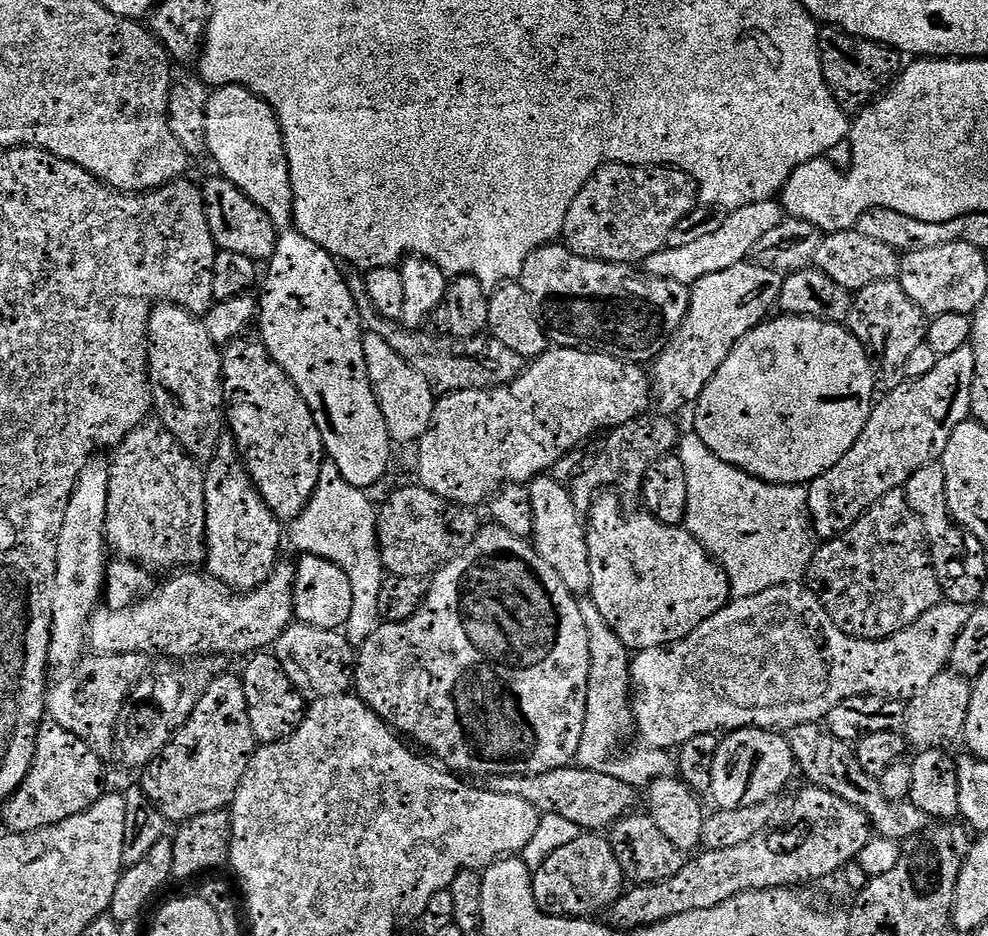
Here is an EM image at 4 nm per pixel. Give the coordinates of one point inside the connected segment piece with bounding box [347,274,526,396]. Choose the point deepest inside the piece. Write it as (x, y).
(449, 364)

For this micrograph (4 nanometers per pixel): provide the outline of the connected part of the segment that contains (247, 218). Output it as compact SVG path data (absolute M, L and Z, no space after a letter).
M213 175L213 180L202 184L204 193L204 209L206 222L210 222L210 234L214 238L217 249L230 254L242 254L246 258L257 262L271 260L276 249L278 230L274 222L250 198L246 198L223 176Z

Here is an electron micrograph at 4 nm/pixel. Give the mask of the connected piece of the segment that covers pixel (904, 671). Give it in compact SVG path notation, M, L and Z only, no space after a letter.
M807 583L783 584L774 586L770 590L762 590L762 594L747 596L741 600L733 599L725 608L718 610L698 630L694 630L684 640L676 644L670 644L667 648L642 648L631 657L631 704L633 718L636 722L635 735L640 736L640 744L645 749L676 750L683 744L690 744L691 740L698 735L708 733L724 734L737 732L740 728L766 728L769 730L791 730L799 724L820 724L838 702L846 702L846 698L855 696L886 696L889 700L912 700L920 691L926 690L926 686L934 678L942 675L949 667L951 651L954 650L955 640L959 632L966 626L969 609L963 604L949 604L941 602L934 610L922 614L918 622L914 622L908 628L903 628L898 634L888 636L885 640L856 640L847 636L841 628L830 618L830 614L822 606L815 592L808 587Z

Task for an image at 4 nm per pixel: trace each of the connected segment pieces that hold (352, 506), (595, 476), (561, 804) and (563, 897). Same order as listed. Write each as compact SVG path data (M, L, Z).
M326 462L322 466L320 481L310 502L304 507L302 514L291 521L290 524L292 544L297 548L297 553L326 554L326 559L337 564L346 574L346 578L350 578L350 590L354 590L354 606L350 606L350 618L346 625L346 635L348 641L352 643L353 649L356 650L360 649L366 642L366 638L370 638L370 634L374 634L374 630L379 628L382 623L378 610L378 598L382 594L382 586L386 579L384 563L376 543L376 517L378 512L374 504L372 508L368 496L369 493L365 489L350 486L350 482L346 482L342 478L336 464Z
M664 414L652 415L645 415L639 420L632 420L628 424L611 429L609 436L612 437L604 444L604 456L598 457L588 469L584 468L571 481L570 491L577 508L581 510L591 509L594 497L601 490L643 489L644 479L653 462L669 455L677 447L682 432L681 429L676 429L676 424L672 421L675 419Z
M577 766L550 770L546 774L537 776L502 776L498 780L498 790L504 796L517 796L526 802L530 802L541 814L553 812L572 824L577 824L580 830L608 830L617 820L629 815L636 804L637 789L627 785L618 778L611 777L608 772L595 772L590 769L582 769Z
M580 834L577 840L556 848L544 860L544 865L535 869L532 878L534 898L539 908L553 916L567 916L569 918L588 918L592 912L600 912L611 909L617 898L623 896L626 891L626 873L618 862L618 858L612 849L611 839L604 840L600 834Z

